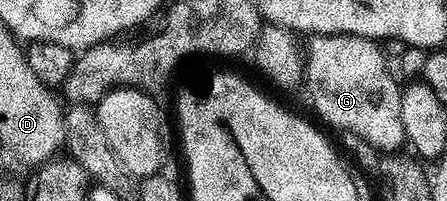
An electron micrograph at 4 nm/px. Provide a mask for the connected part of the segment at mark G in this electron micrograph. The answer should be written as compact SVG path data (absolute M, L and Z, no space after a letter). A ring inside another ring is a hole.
M315 35L308 42L309 48L303 51L303 87L309 90L309 99L318 117L341 131L350 131L350 136L362 139L378 153L400 152L407 143L401 108L403 91L389 72L390 64L382 48L374 40L358 35Z

